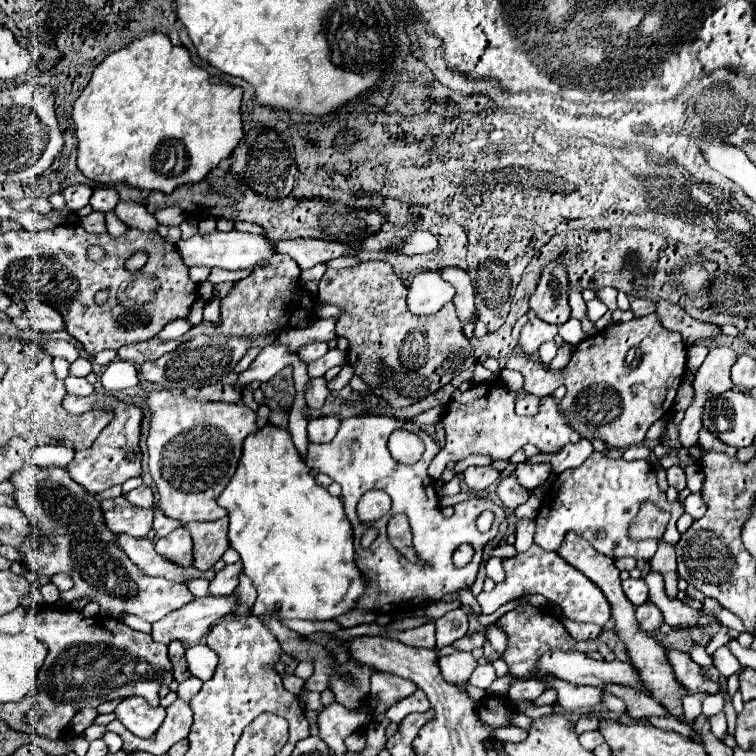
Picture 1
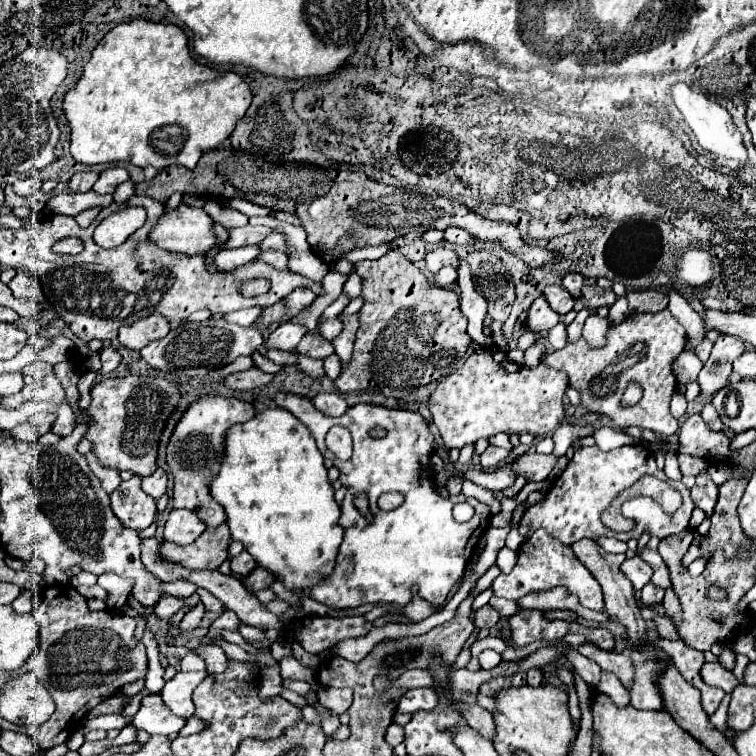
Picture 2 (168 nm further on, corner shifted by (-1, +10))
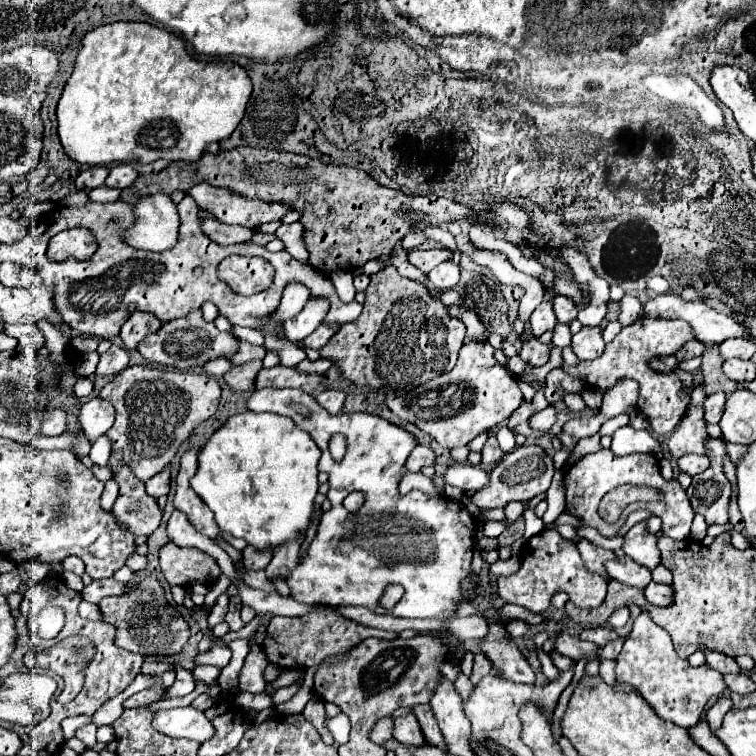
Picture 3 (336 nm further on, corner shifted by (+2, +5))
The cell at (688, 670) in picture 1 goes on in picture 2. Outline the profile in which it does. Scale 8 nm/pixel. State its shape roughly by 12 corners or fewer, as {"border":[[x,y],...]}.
{"border":[[703,664],[701,676],[709,686],[731,692],[741,684],[721,664]]}

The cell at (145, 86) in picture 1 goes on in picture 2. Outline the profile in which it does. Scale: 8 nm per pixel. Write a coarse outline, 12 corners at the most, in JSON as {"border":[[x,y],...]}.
{"border":[[119,24],[65,94],[71,156],[197,166],[251,104],[175,24]]}

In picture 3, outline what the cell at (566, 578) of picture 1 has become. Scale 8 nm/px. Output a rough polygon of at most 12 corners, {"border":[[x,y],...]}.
{"border":[[544,529],[514,575],[496,577],[506,603],[544,613],[564,591],[596,609],[606,581],[576,545]]}

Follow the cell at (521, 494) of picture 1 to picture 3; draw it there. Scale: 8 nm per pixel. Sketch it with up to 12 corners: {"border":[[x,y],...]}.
{"border":[[468,463],[448,467],[444,481],[462,491],[488,485],[488,471]]}

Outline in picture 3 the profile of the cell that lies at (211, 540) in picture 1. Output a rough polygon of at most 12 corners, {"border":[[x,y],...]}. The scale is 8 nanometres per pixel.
{"border":[[166,543],[160,569],[170,585],[212,585],[218,563],[200,549]]}

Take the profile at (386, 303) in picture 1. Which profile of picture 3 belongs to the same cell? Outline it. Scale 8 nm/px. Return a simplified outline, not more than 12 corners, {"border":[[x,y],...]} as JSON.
{"border":[[394,265],[320,351],[398,391],[454,367],[466,327]]}

